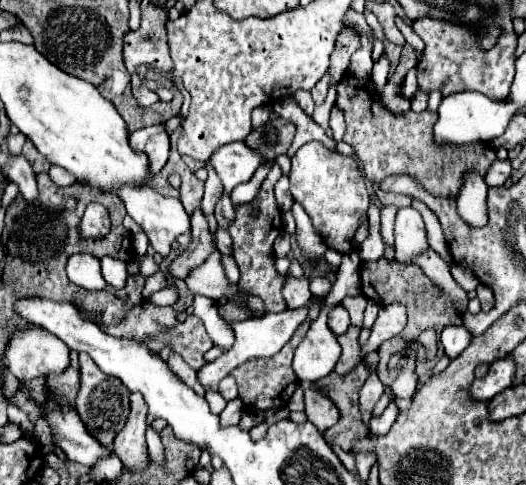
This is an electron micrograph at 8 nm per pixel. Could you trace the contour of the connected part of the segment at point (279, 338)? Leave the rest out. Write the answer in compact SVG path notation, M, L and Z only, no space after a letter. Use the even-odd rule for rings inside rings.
M314 298L304 306L304 308L296 308L296 310L284 310L284 312L278 312L278 314L264 314L262 318L252 318L252 320L242 320L242 322L234 322L234 320L226 320L228 326L232 328L234 332L234 346L224 352L220 358L216 358L214 362L206 364L200 372L198 372L198 380L200 384L206 388L206 390L218 390L218 382L228 376L236 366L244 364L246 360L250 358L270 358L274 356L276 352L280 352L280 348L292 338L294 330L306 320L308 316L308 310L310 306L314 304Z

